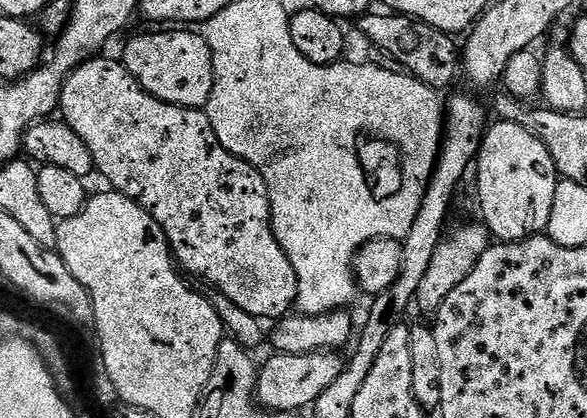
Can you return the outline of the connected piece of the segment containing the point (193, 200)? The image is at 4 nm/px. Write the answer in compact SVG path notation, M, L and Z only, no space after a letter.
M91 58L70 73L70 77L66 79L66 85L62 87L62 103L60 105L61 119L65 120L68 126L72 126L72 130L76 130L76 134L80 134L80 138L84 138L84 146L88 146L88 150L92 154L97 175L102 175L110 183L107 185L113 191L132 198L132 202L136 202L144 210L148 210L148 214L152 214L152 218L156 218L160 230L164 230L175 261L187 273L190 271L192 275L207 280L205 283L215 288L217 292L222 292L224 298L228 298L236 306L240 306L240 310L257 316L263 322L281 320L295 307L298 298L298 283L296 282L296 270L292 270L292 262L288 258L288 254L284 254L280 242L276 242L274 231L270 225L270 199L264 178L255 168L248 166L248 162L236 158L228 150L224 150L224 146L220 146L220 138L216 138L216 130L212 130L212 122L208 122L203 109L181 108L175 104L164 102L144 91L136 82L136 78L132 78L132 74L128 74L121 59L102 59Z

